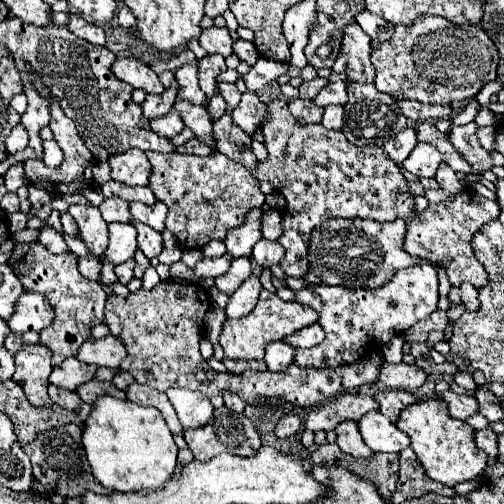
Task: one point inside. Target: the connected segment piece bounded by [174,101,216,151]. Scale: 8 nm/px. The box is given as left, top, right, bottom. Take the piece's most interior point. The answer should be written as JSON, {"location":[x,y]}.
{"location":[195,117]}

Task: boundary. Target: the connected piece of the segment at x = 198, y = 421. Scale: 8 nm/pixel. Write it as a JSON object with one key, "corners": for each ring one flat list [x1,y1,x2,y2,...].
{"corners":[[168,389,166,395,168,395,170,403,174,405,184,429,202,427,212,417,214,407,212,407,210,399,202,393,186,391,186,389]]}

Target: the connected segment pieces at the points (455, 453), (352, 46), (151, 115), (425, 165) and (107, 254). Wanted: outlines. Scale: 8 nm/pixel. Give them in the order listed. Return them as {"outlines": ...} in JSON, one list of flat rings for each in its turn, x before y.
{"outlines":[[[428,399,428,401,418,401,412,407,406,407,400,413,400,419,396,423,404,433,410,435,410,447,418,455,420,463,424,465,426,473,448,485,454,487,462,481,476,479,484,473,488,455,480,451,474,443,474,429,458,419,452,419,448,415,448,405,442,399]],[[352,23,344,29,342,51,334,61,334,73,344,73,348,81,372,83,372,61,370,61,370,37,360,29,360,25]],[[176,81,162,95,148,95,146,101,142,103,142,113,150,121,158,119,158,117,164,117,172,109,174,101,176,101]],[[418,143,408,155,408,159,402,163,402,167,422,179,422,177,434,177,440,161,442,161,440,153,432,145]],[[110,223,110,243,104,251,104,257,94,255,98,261,110,261,112,265,120,265,134,257,138,243,136,243,136,229,130,223]]]}

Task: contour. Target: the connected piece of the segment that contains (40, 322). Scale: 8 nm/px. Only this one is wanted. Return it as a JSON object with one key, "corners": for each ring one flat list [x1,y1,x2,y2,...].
{"corners":[[22,293,18,303,16,303,14,315,8,319,8,325,16,335,22,335,22,333,28,333,32,329,42,331,52,321,54,321,54,311,42,295]]}

